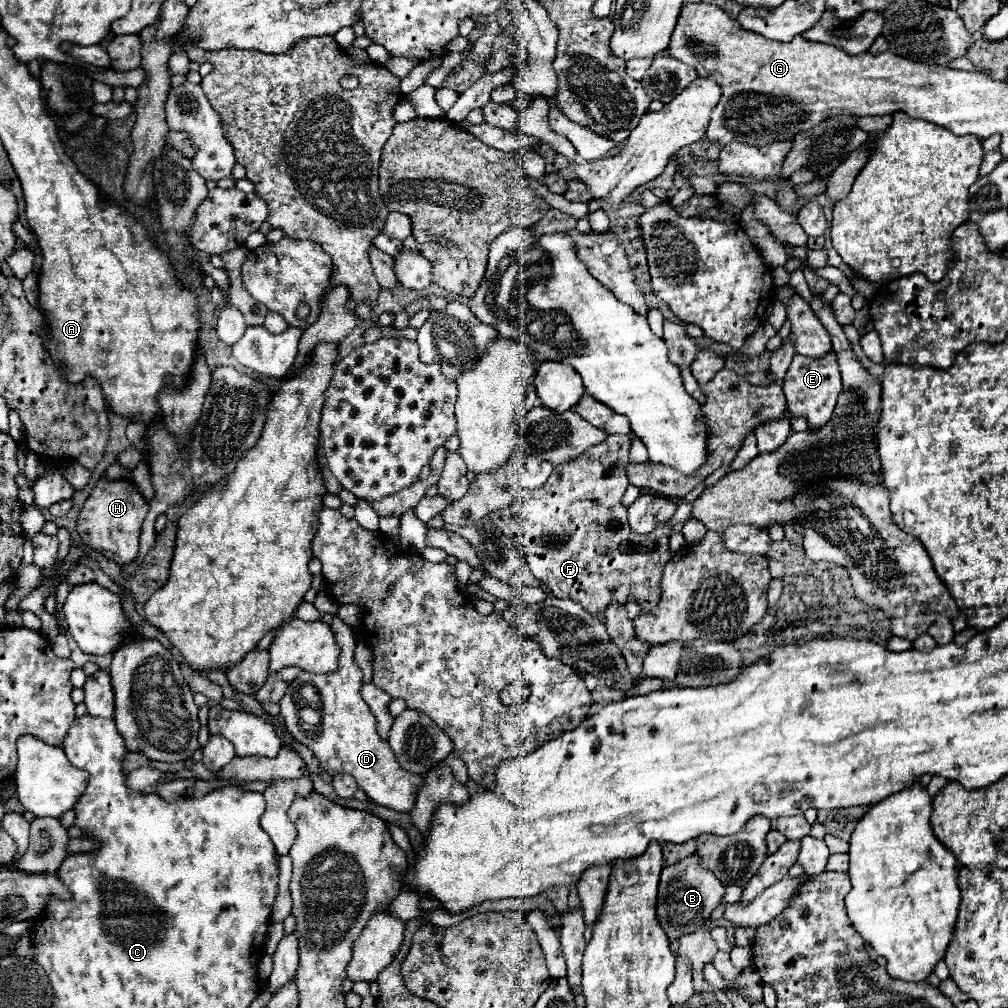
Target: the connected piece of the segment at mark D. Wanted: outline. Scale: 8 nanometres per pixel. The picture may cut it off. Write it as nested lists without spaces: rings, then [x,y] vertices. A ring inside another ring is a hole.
[[[334,613],[330,629],[340,645],[338,669],[326,675],[302,671],[290,685],[280,701],[286,729],[304,745],[308,745],[320,759],[322,767],[330,773],[348,773],[366,791],[366,795],[388,809],[412,811],[416,805],[416,791],[422,787],[424,777],[412,775],[396,763],[392,749],[376,733],[376,719],[370,707],[360,697],[362,671],[354,661],[356,639],[352,629]]]

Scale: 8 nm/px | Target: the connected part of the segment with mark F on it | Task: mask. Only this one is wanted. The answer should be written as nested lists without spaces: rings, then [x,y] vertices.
[[[612,435],[604,443],[600,443],[600,447],[588,449],[584,455],[580,455],[580,459],[554,467],[550,479],[540,489],[526,489],[520,484],[520,493],[514,497],[512,505],[486,515],[490,523],[494,523],[496,529],[508,535],[524,553],[530,571],[538,581],[540,579],[540,585],[546,583],[556,597],[578,599],[582,607],[594,617],[604,615],[612,601],[626,605],[630,597],[640,605],[642,611],[652,611],[660,603],[660,581],[664,565],[674,555],[668,543],[672,535],[670,523],[660,523],[652,533],[644,535],[630,529],[628,513],[622,505],[630,447],[630,435]]]

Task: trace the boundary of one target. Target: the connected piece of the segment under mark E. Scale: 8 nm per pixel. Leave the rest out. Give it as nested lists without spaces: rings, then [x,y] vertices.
[[[834,351],[822,357],[804,357],[800,353],[794,355],[790,369],[786,371],[784,377],[784,395],[788,401],[790,417],[806,417],[810,429],[822,427],[832,417],[840,391],[842,391],[842,377]]]

